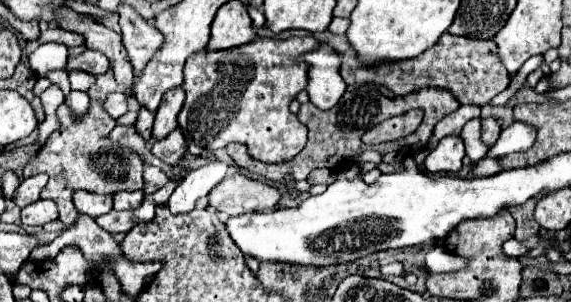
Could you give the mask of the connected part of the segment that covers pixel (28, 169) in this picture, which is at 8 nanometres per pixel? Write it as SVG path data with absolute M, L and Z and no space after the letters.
M111 67L106 73L97 75L95 83L87 91L90 97L89 110L77 122L71 108L61 104L57 108L61 128L49 136L45 146L31 158L31 162L23 170L25 178L35 174L49 176L47 186L41 190L41 198L53 200L59 206L59 220L67 226L75 222L75 208L71 208L71 198L75 190L87 190L93 194L115 194L121 190L143 188L143 160L135 152L123 152L123 148L115 146L109 140L109 133L116 122L103 110L103 102L117 87Z

